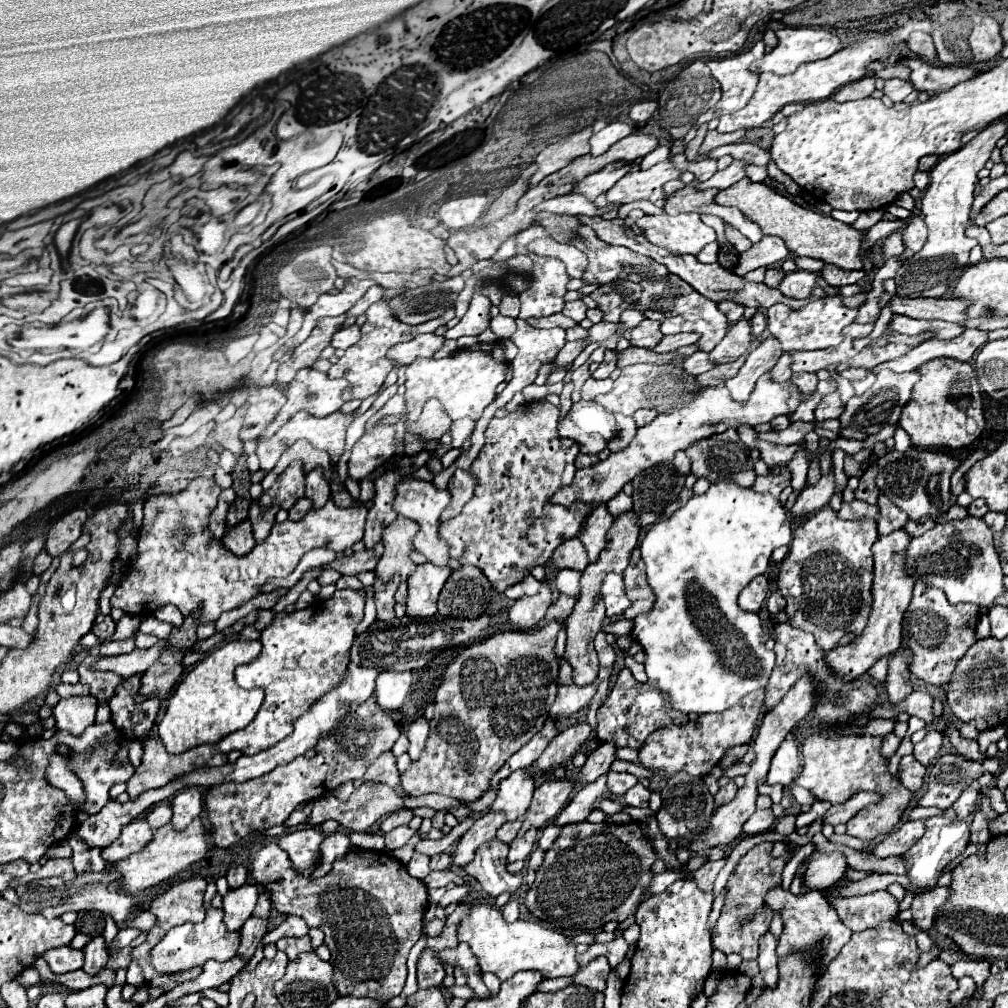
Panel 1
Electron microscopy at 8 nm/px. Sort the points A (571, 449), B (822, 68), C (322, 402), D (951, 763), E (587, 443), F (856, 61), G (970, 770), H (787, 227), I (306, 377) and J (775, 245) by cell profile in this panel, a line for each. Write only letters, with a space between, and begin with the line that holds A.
A
B F
C I
D G
E
H
J

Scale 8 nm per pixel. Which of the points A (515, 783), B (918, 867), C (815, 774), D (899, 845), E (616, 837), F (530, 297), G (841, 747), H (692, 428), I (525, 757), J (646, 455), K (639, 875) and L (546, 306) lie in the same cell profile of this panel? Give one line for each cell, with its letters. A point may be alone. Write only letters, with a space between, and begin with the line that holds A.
A
B
C G
D
E K
F L
H J
I

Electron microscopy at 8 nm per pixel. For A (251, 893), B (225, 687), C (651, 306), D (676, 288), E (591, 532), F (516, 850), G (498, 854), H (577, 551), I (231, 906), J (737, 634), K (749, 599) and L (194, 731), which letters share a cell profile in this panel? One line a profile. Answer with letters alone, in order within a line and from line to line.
A I
B L
C D
E
F
G
H
J
K

